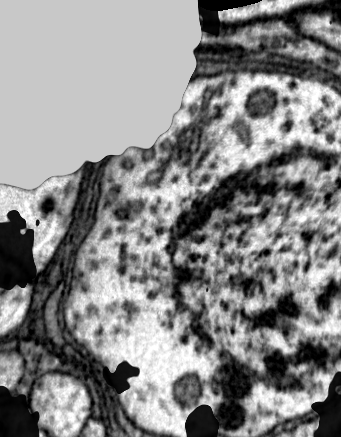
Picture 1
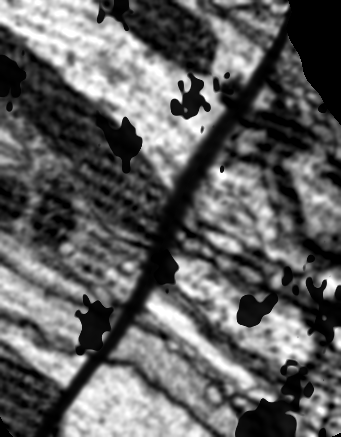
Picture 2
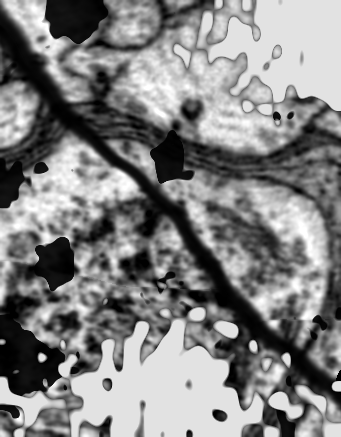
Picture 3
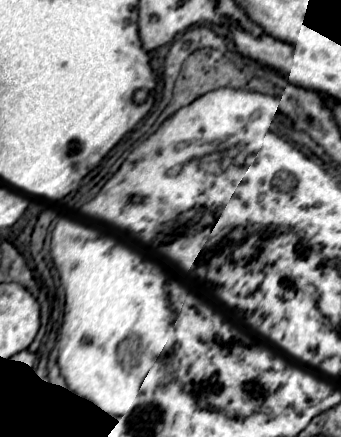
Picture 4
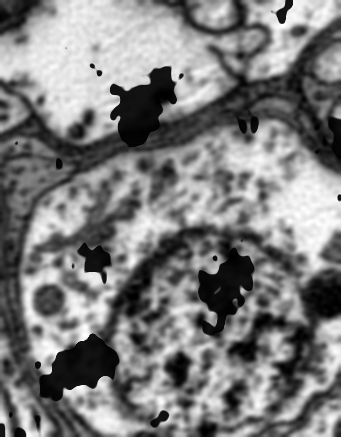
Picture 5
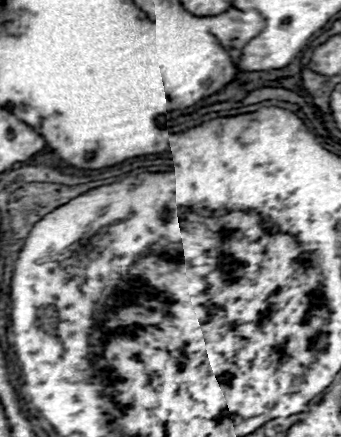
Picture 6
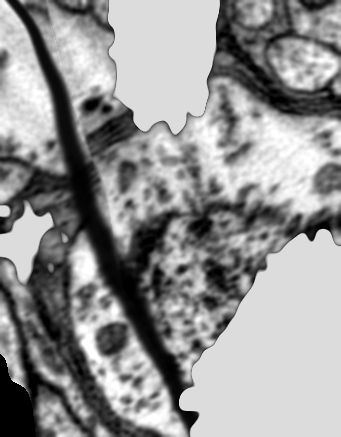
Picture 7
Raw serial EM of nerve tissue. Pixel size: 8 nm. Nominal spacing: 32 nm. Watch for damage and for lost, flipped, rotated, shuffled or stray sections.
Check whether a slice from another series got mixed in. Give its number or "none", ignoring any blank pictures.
2

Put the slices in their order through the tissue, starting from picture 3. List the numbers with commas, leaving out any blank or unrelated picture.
3, 6, 4, 7, 1, 5

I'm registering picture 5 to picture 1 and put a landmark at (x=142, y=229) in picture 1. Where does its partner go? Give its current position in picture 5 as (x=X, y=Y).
(x=183, y=195)

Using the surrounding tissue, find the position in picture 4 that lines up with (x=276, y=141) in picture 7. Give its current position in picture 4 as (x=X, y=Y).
(x=98, y=283)

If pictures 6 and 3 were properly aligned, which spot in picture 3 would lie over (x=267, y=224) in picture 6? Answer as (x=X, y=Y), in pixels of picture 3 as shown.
(x=101, y=228)

